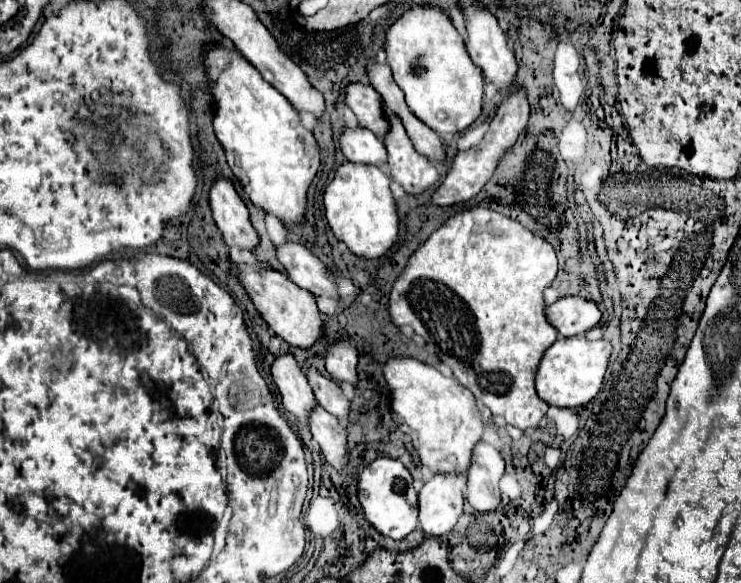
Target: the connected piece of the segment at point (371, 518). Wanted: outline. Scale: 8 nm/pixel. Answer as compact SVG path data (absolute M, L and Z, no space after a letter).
M377 458L367 464L357 482L357 498L361 502L365 520L383 536L403 540L417 526L417 492L409 470L393 458Z

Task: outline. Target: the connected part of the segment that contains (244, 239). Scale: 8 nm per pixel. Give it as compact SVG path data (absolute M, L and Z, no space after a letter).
M215 176L209 190L209 206L217 228L223 232L227 244L235 244L245 250L257 246L257 234L249 222L249 212L239 198L231 178Z

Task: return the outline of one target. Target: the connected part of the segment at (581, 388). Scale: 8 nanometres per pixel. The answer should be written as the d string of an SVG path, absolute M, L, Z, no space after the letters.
M583 336L557 338L557 342L541 358L535 376L537 396L545 400L549 406L559 406L559 408L577 408L587 404L597 396L601 388L609 354L611 354L611 344L607 340L587 342Z

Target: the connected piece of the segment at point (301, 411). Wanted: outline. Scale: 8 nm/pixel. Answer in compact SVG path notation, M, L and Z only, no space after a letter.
M285 352L275 356L271 364L271 374L273 374L273 382L281 392L283 406L289 412L293 412L299 422L305 424L307 414L311 406L317 406L317 400L313 396L311 386L307 384L303 370L297 366L297 360L293 358L293 354Z

